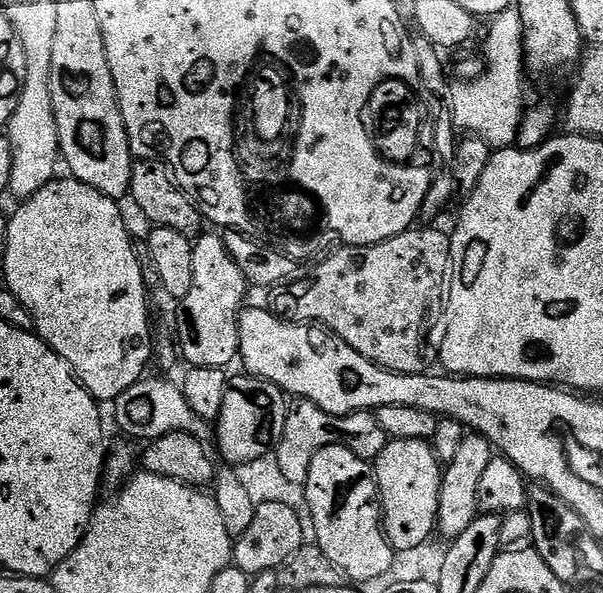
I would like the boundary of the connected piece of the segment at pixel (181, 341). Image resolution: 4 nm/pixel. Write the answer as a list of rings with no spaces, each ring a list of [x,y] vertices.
[[[218,236],[196,237],[193,245],[191,263],[195,266],[195,278],[187,298],[179,301],[181,308],[177,312],[177,336],[175,344],[179,349],[180,359],[190,368],[211,366],[223,368],[232,360],[238,359],[239,317],[246,303],[247,285],[243,270],[235,266],[235,258],[227,250],[224,239]]]

